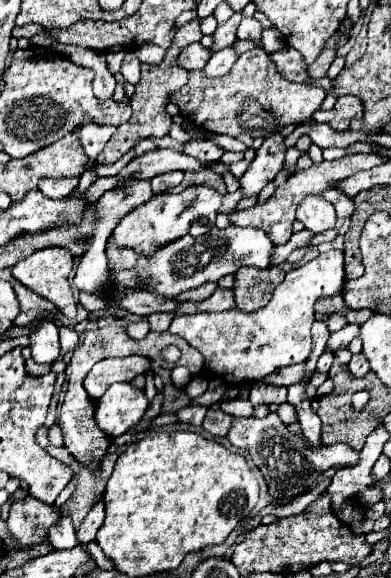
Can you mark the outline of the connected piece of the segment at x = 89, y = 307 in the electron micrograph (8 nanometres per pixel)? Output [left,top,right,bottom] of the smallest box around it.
[80,292,114,312]

